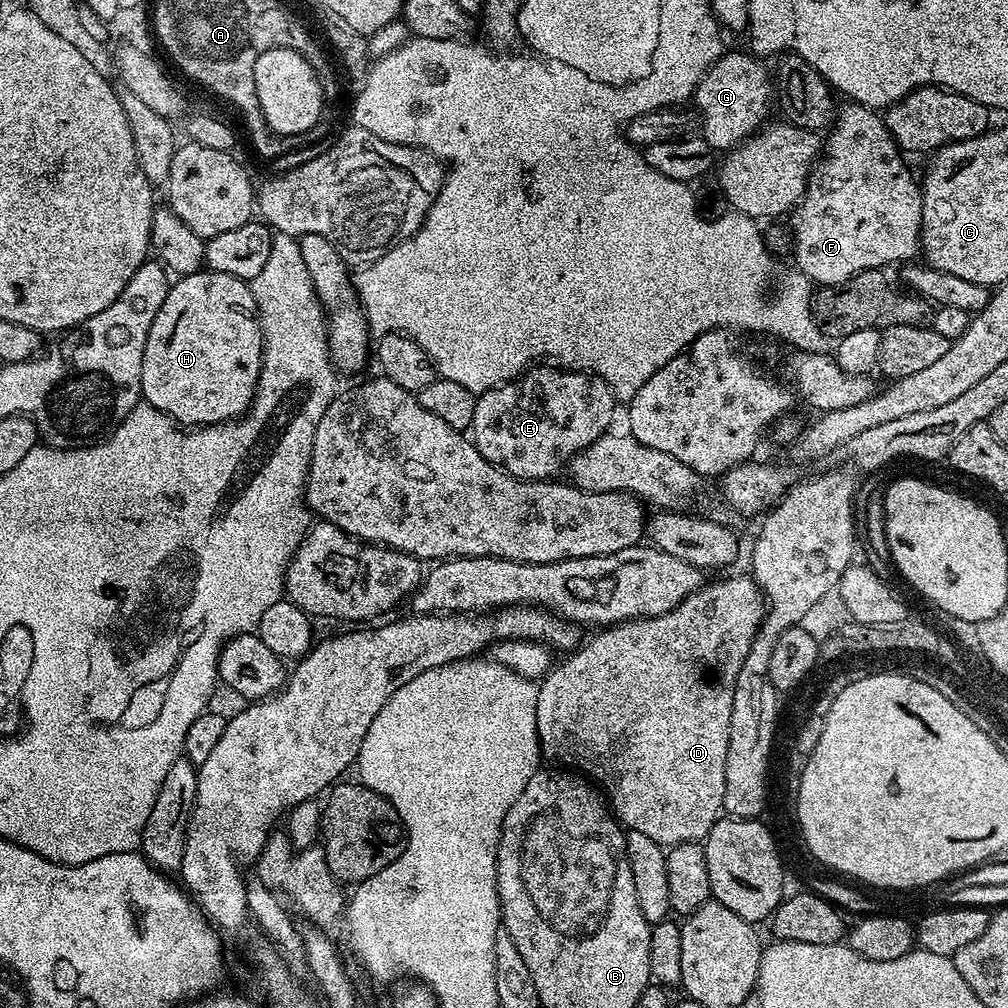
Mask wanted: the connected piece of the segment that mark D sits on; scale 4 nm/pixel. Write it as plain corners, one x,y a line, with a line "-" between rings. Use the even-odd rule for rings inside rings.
751,575
732,576
729,580
705,583
666,614
625,620
623,624
614,624
597,631
600,633
593,640
585,639
579,648
564,658
561,664
559,661
548,675
539,681
536,725
543,759
557,760
560,763
557,765
567,766
569,769
577,768
572,770
577,773
585,772
580,773
585,777
596,776
595,783
602,789
611,811
628,832
647,834
661,846
703,841
719,818
726,794
726,750
730,742
730,710
734,706
734,682
738,678
738,670
742,670
742,662
746,662
746,654
750,654
750,644
754,642
760,624
764,621
765,607
764,593

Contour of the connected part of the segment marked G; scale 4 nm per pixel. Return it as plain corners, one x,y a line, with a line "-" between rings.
728,50
708,67
706,74
698,82
694,93
695,111
702,125
702,139
713,150
735,148
769,119
768,95
774,92
774,88
770,83
769,65
767,68
763,63
767,64
751,51

